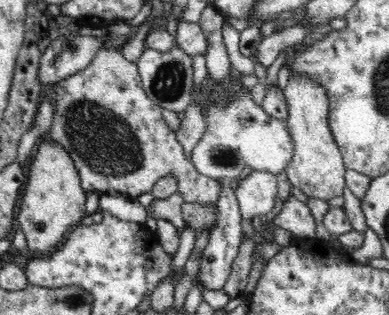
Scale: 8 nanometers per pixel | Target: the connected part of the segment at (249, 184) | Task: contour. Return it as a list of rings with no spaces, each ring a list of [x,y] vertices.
[[[252,170],[250,174],[246,174],[246,178],[236,180],[234,191],[240,207],[244,240],[255,232],[252,219],[256,216],[263,218],[274,210],[278,196],[278,179],[271,172]]]

